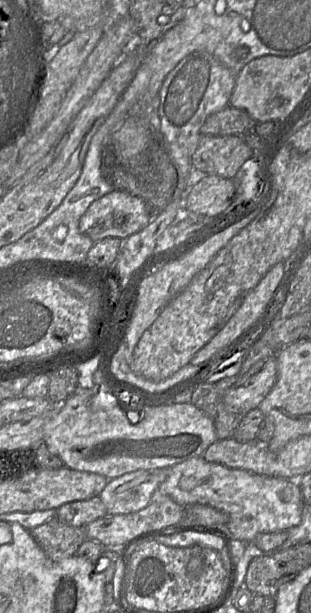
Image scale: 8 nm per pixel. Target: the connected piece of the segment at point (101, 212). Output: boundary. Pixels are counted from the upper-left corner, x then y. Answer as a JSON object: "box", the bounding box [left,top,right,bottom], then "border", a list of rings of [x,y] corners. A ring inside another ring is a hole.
{"box":[79,190,153,242],"border":[[[113,190],[95,200],[79,220],[79,230],[93,242],[106,237],[126,239],[145,228],[153,218],[153,209],[142,198],[123,190]]]}

